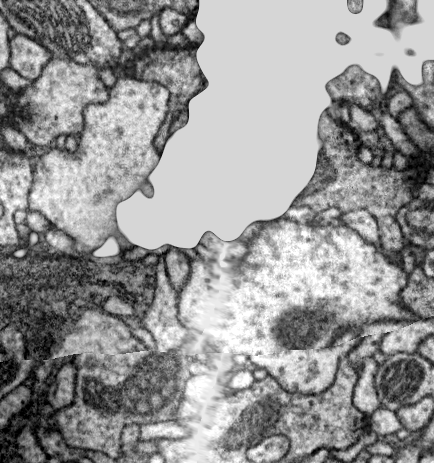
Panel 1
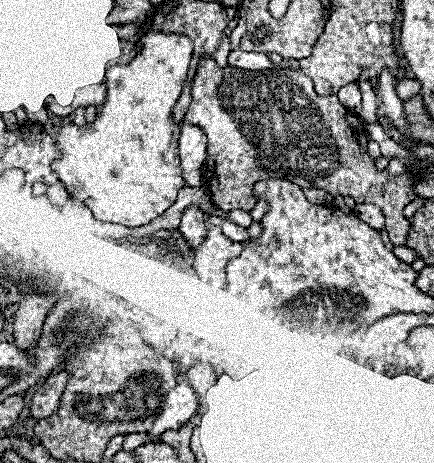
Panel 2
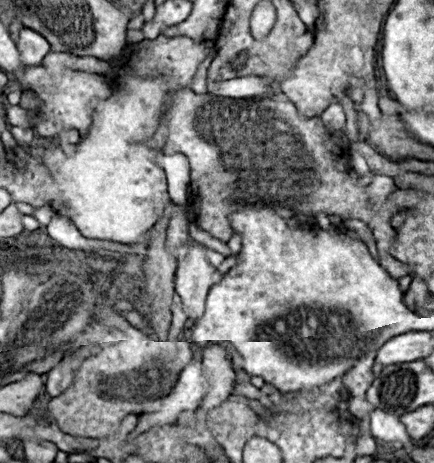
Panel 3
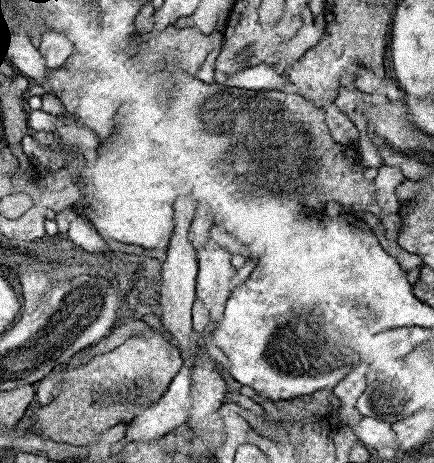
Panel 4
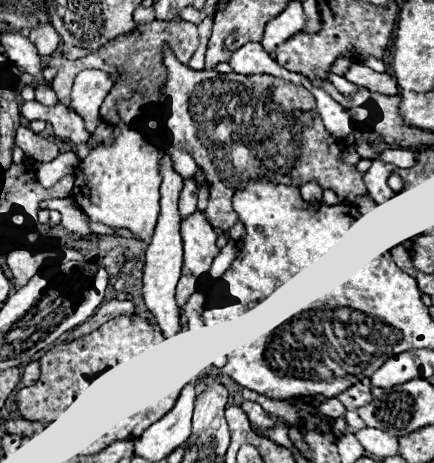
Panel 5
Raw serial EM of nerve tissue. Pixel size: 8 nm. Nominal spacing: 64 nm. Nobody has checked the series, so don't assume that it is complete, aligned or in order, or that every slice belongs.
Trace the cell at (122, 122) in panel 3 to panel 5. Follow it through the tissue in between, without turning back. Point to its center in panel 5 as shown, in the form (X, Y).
(121, 185)

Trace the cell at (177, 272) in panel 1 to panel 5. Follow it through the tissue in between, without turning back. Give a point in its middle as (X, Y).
(188, 198)

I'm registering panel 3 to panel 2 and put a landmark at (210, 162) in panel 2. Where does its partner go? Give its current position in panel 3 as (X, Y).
(193, 185)

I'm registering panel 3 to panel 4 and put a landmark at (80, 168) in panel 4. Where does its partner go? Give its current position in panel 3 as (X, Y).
(59, 164)

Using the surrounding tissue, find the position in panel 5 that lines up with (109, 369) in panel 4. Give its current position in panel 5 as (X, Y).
(92, 347)

